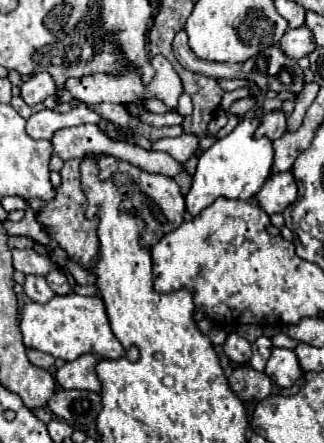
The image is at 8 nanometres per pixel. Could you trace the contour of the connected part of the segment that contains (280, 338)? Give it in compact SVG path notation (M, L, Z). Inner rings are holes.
M279 333L271 338L274 347L284 347L288 349L295 349L299 344L297 340L290 338L287 334Z

